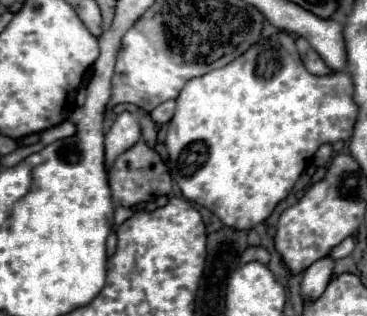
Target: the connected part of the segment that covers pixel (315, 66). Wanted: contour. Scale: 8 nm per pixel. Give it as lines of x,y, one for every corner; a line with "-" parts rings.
296,39
296,47
298,47
298,53
302,57
302,63
304,67
312,73
312,75
328,75
330,69
324,69
322,67
322,59
314,57
314,49
310,49
308,41
306,39

